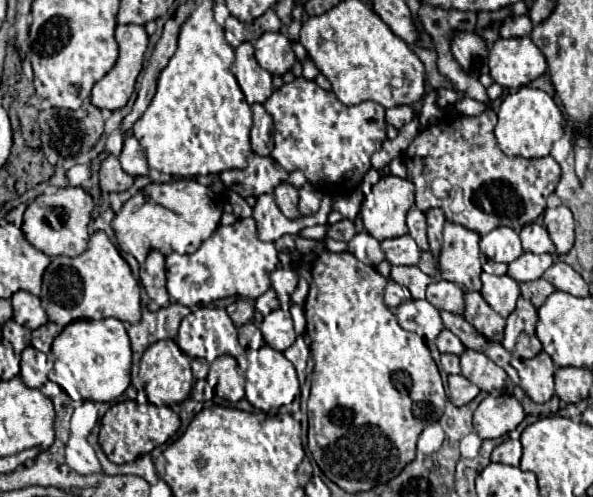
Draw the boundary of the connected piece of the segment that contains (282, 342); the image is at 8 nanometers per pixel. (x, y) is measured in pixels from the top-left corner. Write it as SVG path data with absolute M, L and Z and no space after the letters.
M278 308L278 310L270 312L264 318L260 330L262 330L266 344L272 346L274 350L280 350L280 352L284 352L288 346L292 346L292 342L298 336L294 332L292 318L290 318L290 312L286 308Z

